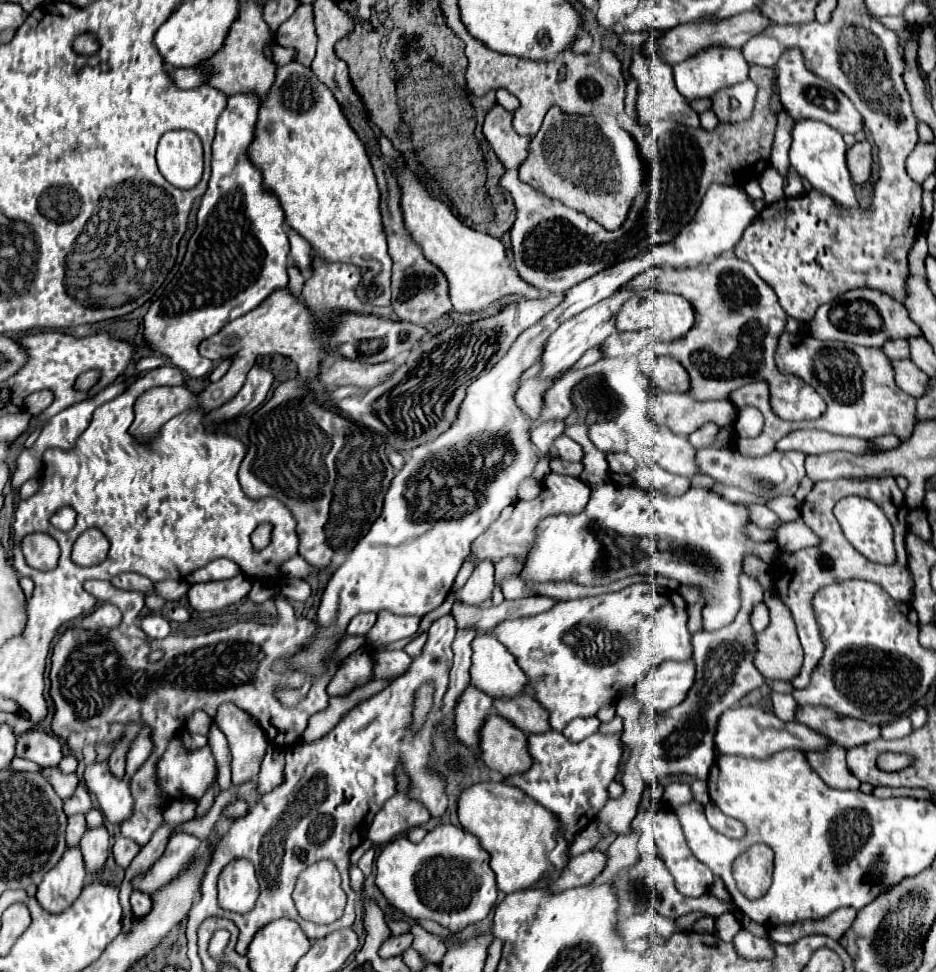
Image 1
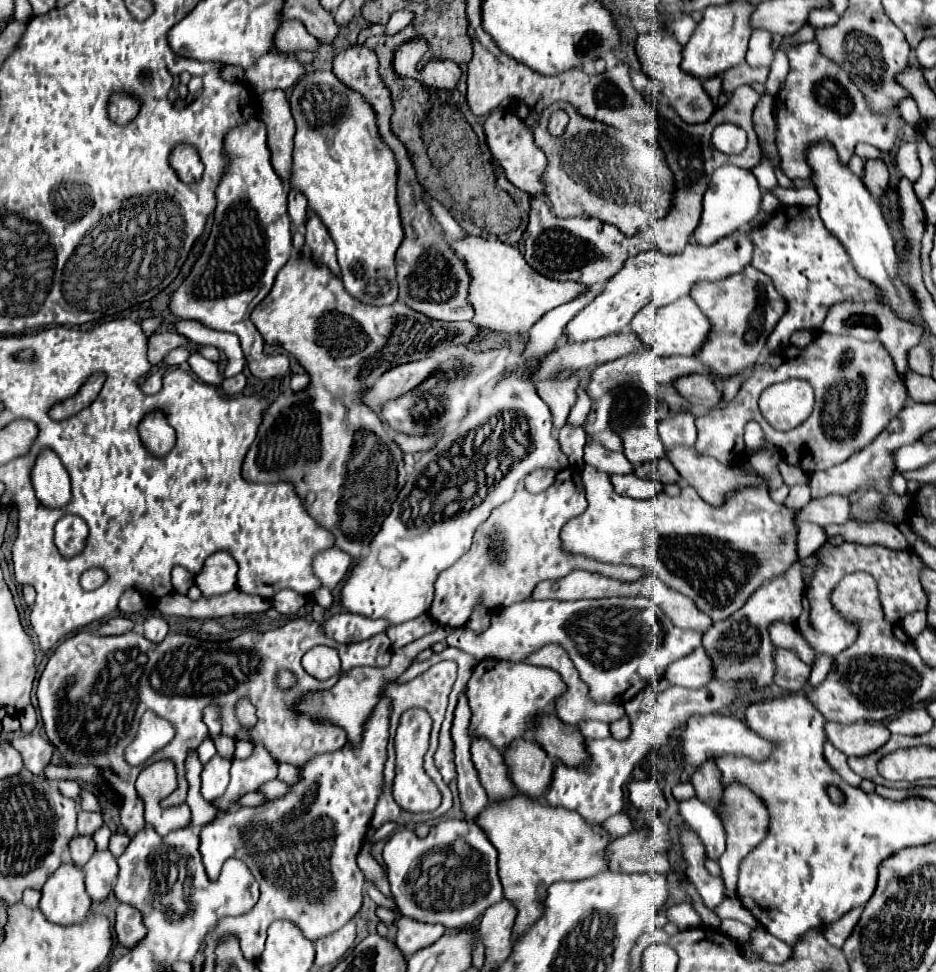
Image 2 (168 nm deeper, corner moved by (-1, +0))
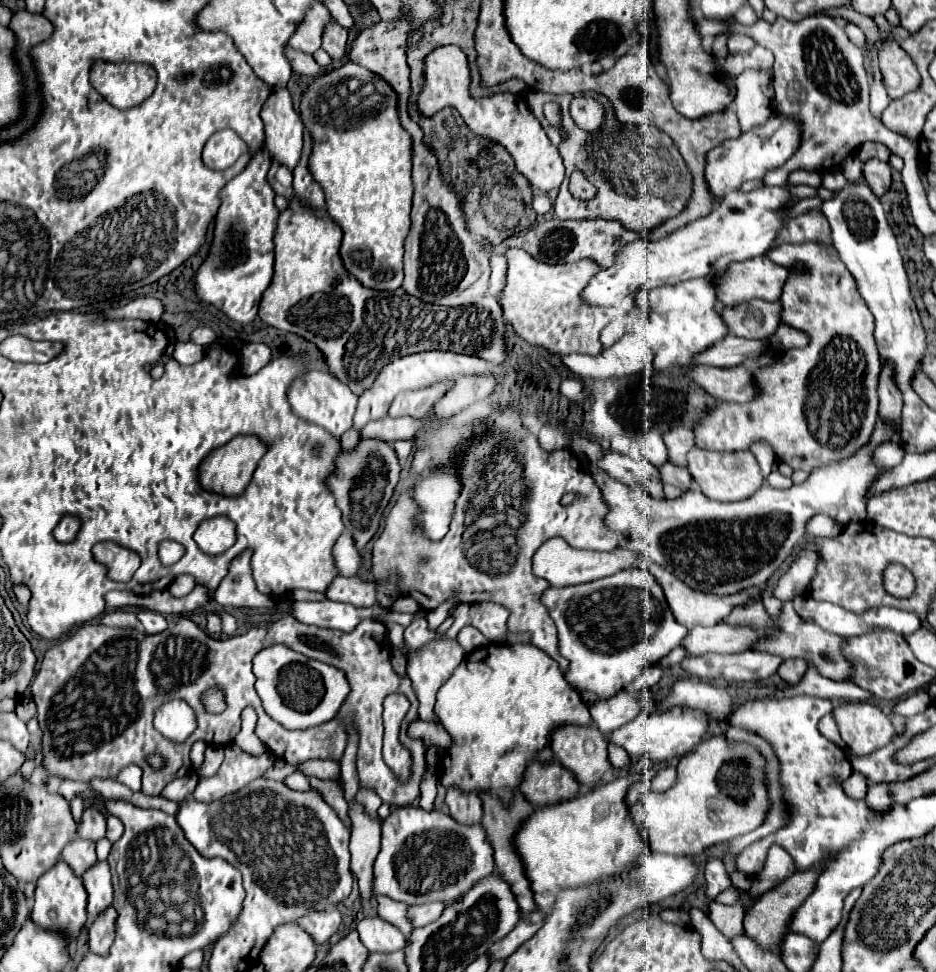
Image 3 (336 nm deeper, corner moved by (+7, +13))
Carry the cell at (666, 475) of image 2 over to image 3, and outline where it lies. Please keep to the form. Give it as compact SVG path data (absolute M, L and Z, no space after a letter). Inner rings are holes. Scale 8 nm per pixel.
M671 462L665 464L665 468L661 468L659 472L661 472L661 476L663 476L665 482L677 486L677 488L683 490L683 492L689 490L691 484L693 484L693 478L691 478L691 474L687 472L687 468L677 468L677 466L671 464Z

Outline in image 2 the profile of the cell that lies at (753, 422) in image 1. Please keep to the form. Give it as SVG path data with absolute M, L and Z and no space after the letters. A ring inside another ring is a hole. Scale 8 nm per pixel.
M749 421L745 425L745 445L749 449L767 449L769 445L763 445L763 433L761 433L761 427L757 421Z

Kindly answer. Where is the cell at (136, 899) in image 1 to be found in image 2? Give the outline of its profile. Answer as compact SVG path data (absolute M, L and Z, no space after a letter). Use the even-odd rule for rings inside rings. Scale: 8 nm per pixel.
M119 905L115 931L117 931L117 939L121 945L125 945L129 949L133 945L137 945L147 935L147 927L143 925L141 911L137 911L131 905Z

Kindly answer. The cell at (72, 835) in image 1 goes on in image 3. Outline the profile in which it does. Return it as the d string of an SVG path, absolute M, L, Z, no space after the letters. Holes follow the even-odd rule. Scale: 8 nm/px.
M77 838L73 844L65 846L63 860L69 864L69 868L73 870L73 874L83 876L97 862L95 844L89 844L89 840Z

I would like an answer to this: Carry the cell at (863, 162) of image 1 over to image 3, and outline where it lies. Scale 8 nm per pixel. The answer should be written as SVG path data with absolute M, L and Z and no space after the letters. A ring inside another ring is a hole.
M877 158L869 160L863 166L863 174L873 194L883 196L891 188L891 166L887 162L881 162Z

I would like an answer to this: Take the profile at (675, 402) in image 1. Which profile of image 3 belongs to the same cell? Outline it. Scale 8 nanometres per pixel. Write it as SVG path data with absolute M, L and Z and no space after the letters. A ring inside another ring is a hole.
M671 428L667 434L663 434L663 440L669 450L669 460L681 468L687 466L687 452L695 448L693 432L689 428Z

